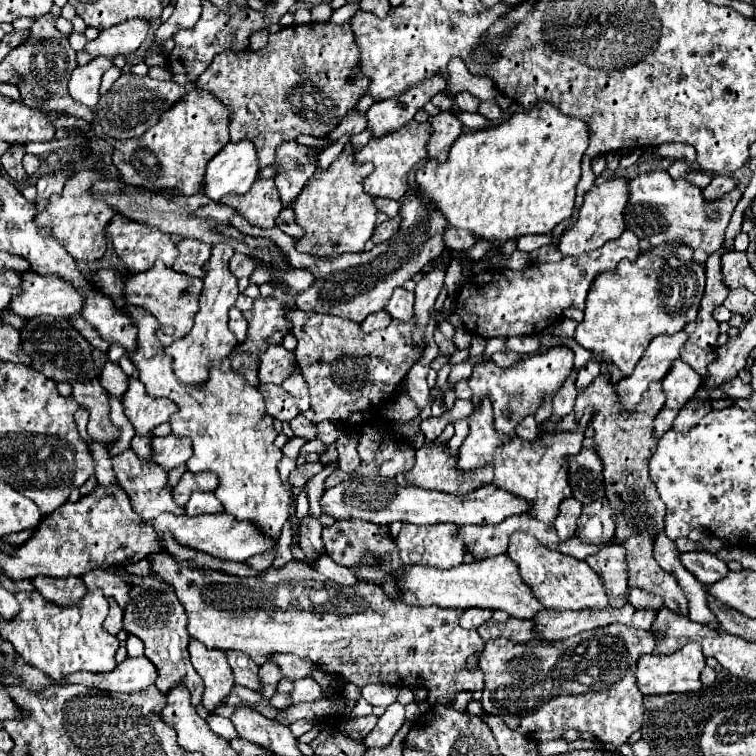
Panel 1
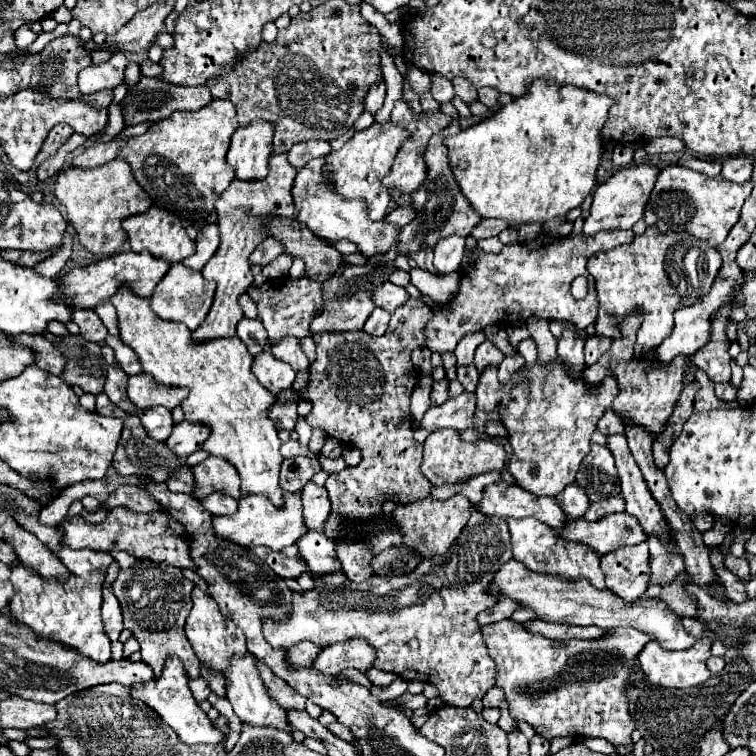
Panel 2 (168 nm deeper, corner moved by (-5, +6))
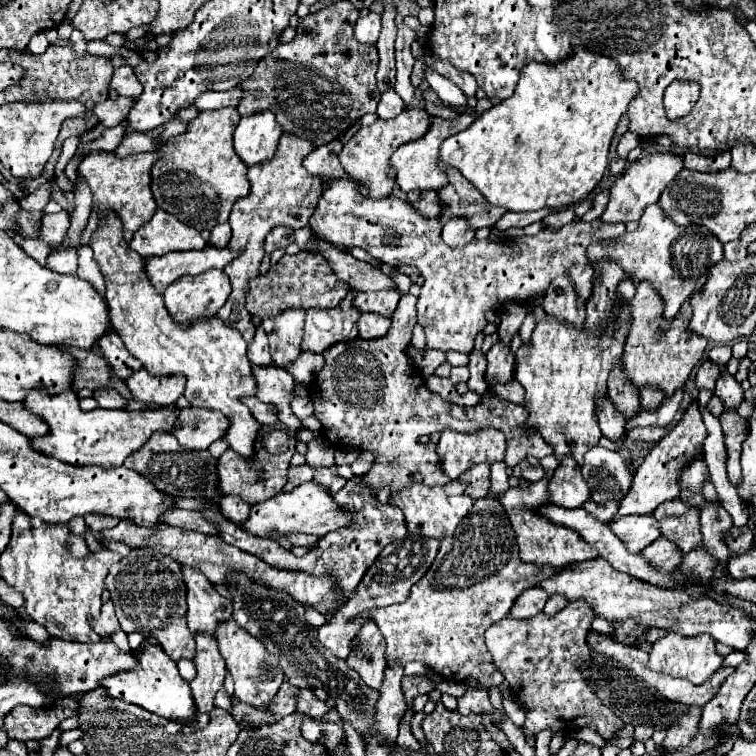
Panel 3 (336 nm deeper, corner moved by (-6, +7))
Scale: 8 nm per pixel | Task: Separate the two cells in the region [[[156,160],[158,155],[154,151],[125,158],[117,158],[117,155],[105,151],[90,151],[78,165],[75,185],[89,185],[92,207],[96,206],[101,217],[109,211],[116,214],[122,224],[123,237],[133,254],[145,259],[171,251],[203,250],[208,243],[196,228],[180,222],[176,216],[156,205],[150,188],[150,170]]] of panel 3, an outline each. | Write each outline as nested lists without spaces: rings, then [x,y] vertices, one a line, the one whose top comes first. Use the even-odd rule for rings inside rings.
[[[90,151],[76,171],[75,185],[87,183],[91,191],[92,207],[96,206],[101,217],[109,211],[116,214],[122,224],[125,241],[131,242],[134,232],[153,217],[158,206],[150,188],[150,170],[158,160],[156,152],[144,152],[125,158],[105,151]]]
[[[158,207],[149,222],[134,232],[128,245],[133,254],[145,259],[171,251],[203,250],[208,243],[196,228],[180,222],[176,216]]]

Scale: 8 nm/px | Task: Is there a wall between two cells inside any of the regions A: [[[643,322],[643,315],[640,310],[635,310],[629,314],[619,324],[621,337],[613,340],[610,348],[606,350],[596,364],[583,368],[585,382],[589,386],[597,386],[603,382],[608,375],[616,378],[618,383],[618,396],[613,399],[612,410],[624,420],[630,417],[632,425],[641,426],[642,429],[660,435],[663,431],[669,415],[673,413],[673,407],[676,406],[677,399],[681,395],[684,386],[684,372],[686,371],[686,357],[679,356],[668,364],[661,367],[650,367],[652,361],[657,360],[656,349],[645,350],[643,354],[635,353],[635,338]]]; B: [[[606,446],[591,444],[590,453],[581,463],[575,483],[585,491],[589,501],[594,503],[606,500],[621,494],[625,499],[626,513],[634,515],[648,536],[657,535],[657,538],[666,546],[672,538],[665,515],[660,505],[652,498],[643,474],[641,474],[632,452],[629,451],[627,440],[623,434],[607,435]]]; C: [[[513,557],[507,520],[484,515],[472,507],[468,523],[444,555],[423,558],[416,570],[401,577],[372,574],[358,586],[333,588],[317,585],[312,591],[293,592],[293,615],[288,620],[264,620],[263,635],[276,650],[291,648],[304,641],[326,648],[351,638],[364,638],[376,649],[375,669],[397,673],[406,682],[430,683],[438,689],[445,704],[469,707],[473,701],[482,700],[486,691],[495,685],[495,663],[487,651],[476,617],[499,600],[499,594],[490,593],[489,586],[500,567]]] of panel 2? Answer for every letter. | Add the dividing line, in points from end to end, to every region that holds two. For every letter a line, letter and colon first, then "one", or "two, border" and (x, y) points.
A: one
B: two, border (606, 445), (614, 459), (621, 493)
C: one

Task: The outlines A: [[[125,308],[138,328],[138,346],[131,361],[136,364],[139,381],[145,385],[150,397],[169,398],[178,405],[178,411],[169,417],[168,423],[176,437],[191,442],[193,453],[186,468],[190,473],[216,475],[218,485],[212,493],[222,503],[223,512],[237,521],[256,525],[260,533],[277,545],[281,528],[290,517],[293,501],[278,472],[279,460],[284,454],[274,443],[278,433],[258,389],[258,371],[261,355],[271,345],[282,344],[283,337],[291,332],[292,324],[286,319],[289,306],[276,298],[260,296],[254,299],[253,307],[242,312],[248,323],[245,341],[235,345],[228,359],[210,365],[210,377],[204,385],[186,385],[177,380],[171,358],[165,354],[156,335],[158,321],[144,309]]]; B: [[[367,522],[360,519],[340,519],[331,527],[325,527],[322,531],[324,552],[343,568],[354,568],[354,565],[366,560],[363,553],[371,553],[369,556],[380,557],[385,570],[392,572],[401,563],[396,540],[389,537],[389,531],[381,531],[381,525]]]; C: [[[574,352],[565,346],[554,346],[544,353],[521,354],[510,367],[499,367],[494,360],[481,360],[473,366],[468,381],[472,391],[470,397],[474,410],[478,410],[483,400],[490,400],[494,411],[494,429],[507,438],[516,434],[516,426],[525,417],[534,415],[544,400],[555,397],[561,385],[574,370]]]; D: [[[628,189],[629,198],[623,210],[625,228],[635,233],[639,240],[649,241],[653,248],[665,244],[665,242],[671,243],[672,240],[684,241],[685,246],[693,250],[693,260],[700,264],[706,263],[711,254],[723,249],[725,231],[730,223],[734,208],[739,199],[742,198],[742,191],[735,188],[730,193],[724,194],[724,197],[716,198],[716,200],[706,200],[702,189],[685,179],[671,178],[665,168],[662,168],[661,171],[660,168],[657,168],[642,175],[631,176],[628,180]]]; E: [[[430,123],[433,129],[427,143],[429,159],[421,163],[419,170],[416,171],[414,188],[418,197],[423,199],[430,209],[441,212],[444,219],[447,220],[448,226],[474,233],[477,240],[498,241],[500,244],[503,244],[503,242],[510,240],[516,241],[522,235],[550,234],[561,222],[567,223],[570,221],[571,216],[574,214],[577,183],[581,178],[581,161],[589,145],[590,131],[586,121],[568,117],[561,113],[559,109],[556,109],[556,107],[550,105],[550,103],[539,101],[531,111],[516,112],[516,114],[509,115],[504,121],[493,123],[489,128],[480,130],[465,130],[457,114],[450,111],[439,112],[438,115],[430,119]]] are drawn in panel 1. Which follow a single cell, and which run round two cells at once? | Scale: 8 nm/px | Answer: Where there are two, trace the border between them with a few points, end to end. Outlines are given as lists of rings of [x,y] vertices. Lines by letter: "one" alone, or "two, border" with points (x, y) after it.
A: two, border (229, 358), (230, 366), (248, 383), (257, 387)
B: one
C: one
D: one
E: two, border (465, 130), (449, 146), (444, 160), (440, 161), (434, 157), (429, 159)

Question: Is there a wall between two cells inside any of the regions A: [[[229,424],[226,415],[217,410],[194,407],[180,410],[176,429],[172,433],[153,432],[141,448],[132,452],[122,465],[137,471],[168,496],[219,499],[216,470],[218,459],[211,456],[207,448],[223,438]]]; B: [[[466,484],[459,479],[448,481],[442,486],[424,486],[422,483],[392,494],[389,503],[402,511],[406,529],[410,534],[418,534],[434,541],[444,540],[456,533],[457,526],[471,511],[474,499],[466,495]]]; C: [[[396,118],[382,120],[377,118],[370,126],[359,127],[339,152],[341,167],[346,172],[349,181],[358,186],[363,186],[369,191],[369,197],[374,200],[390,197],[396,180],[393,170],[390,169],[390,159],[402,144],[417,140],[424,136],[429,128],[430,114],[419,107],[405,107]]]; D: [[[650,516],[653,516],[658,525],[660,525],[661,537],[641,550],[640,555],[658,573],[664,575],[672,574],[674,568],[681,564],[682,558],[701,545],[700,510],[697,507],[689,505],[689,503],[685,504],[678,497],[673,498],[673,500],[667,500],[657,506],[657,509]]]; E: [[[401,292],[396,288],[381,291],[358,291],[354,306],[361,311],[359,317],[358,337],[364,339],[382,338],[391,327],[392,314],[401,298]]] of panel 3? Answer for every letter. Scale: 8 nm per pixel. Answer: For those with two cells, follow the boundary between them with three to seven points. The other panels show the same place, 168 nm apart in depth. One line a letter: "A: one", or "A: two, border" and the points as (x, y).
A: two, border (172, 433), (176, 440), (187, 449), (206, 450)
B: one
C: one
D: two, border (661, 537), (672, 541), (683, 556)
E: two, border (362, 313), (364, 311), (376, 312), (382, 316), (389, 317)

